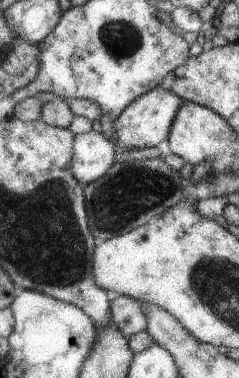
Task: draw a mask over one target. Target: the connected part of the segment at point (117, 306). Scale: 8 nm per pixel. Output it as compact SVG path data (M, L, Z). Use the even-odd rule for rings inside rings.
M121 295L112 304L113 322L119 324L119 328L130 340L142 331L148 331L148 318L147 312L143 310L143 301L130 295Z

